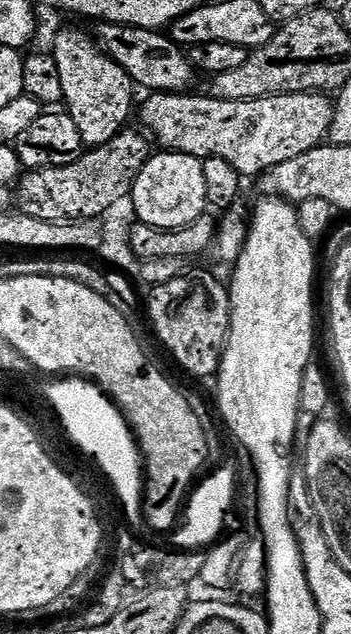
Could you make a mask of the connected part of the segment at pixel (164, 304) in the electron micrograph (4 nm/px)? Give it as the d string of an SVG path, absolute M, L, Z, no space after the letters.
M196 270L193 274L183 272L168 283L151 287L148 298L148 314L152 317L152 326L164 346L176 357L176 362L188 374L196 378L211 379L220 369L220 358L224 354L224 345L228 342L228 325L232 322L232 300L230 290L212 274Z

